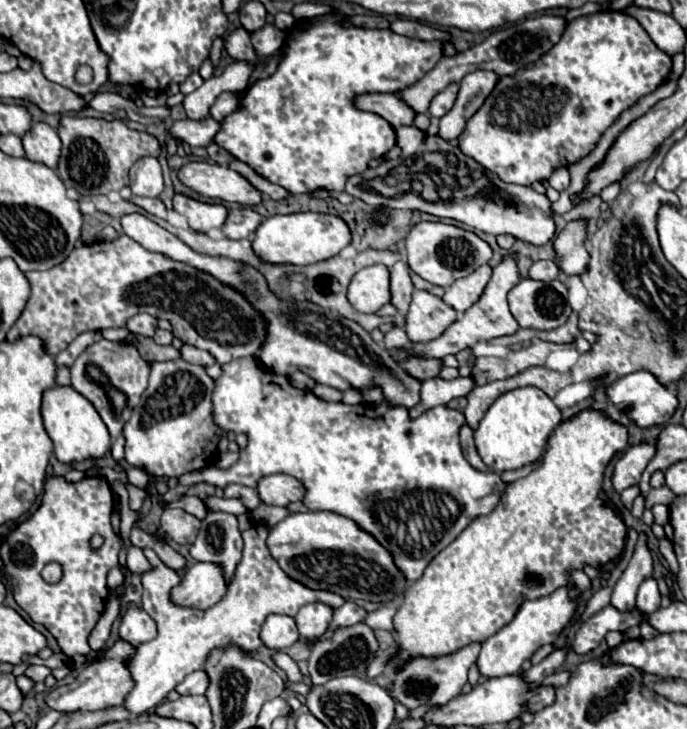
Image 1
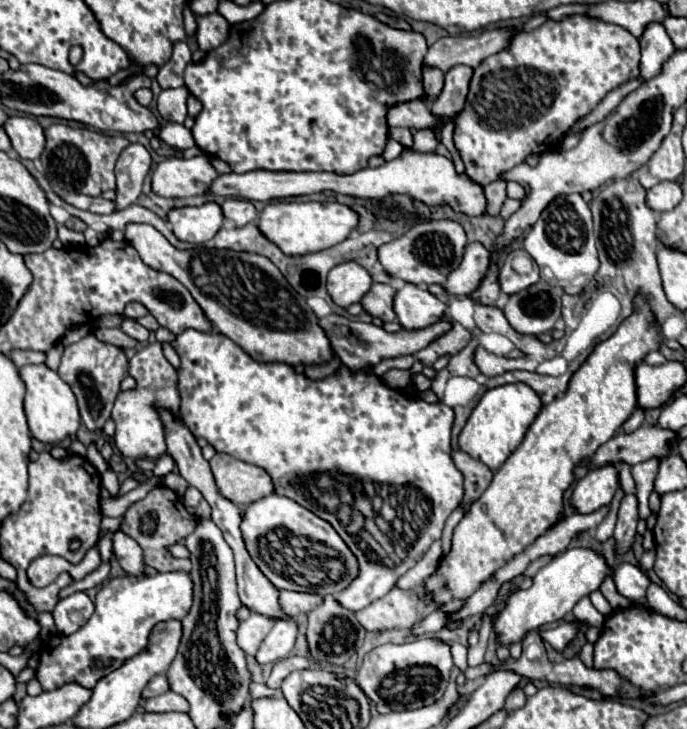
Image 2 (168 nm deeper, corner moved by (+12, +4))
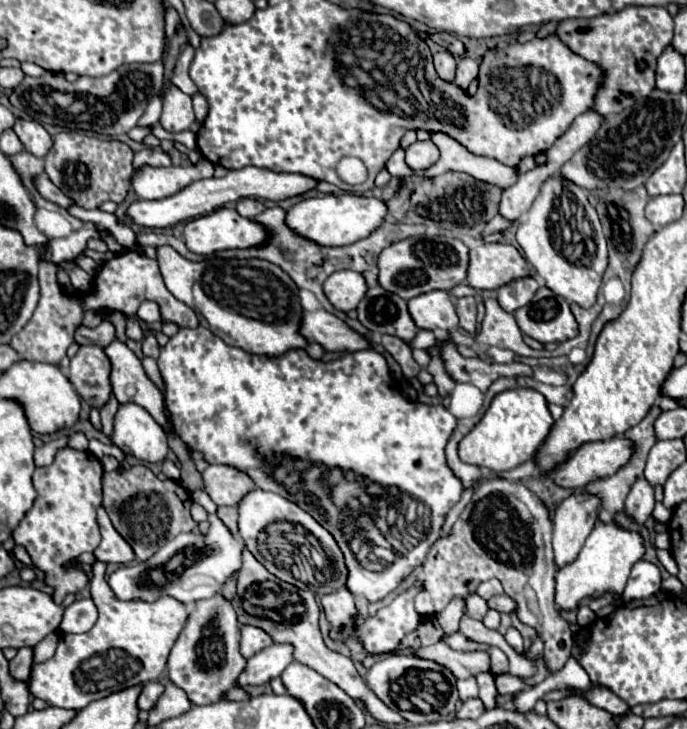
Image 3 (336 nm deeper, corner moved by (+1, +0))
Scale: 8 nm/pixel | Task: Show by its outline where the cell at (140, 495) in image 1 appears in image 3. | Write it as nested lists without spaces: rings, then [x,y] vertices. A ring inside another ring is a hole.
[[[111,394],[111,400],[103,406],[101,410],[101,422],[103,422],[103,434],[111,440],[111,432],[113,432],[113,418],[115,418],[115,412],[119,410],[119,402],[113,398]]]

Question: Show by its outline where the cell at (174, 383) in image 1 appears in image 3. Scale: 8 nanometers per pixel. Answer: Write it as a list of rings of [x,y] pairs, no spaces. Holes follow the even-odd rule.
[[[137,404],[119,406],[113,442],[123,452],[127,448],[141,462],[163,462],[169,452],[165,430],[161,430],[153,416]]]

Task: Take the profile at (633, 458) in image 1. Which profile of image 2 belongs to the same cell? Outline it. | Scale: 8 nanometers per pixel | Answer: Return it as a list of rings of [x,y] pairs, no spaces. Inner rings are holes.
[[[596,468],[580,478],[572,490],[570,504],[578,514],[590,514],[602,506],[608,506],[612,492],[616,492],[616,468]]]

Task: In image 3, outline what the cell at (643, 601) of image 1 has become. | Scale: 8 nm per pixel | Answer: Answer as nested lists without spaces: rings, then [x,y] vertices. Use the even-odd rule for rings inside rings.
[[[639,560],[631,568],[631,576],[629,576],[625,592],[623,592],[623,602],[655,596],[655,592],[659,592],[659,590],[661,590],[659,568],[655,564],[651,564],[651,562]]]

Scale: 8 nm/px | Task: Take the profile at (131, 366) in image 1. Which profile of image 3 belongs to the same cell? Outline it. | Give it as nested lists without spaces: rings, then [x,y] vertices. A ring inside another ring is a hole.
[[[81,346],[69,366],[69,382],[89,408],[101,410],[113,392],[111,388],[111,360],[101,346]]]

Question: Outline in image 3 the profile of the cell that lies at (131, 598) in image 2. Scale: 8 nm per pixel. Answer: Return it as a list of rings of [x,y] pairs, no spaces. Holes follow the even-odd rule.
[[[99,562],[93,564],[91,598],[99,610],[97,624],[85,634],[63,634],[55,656],[43,664],[35,664],[31,670],[31,694],[43,698],[49,706],[83,710],[89,702],[105,698],[119,688],[159,678],[167,666],[167,656],[189,618],[185,604],[171,596],[161,596],[155,602],[115,600],[115,594],[99,570]]]

